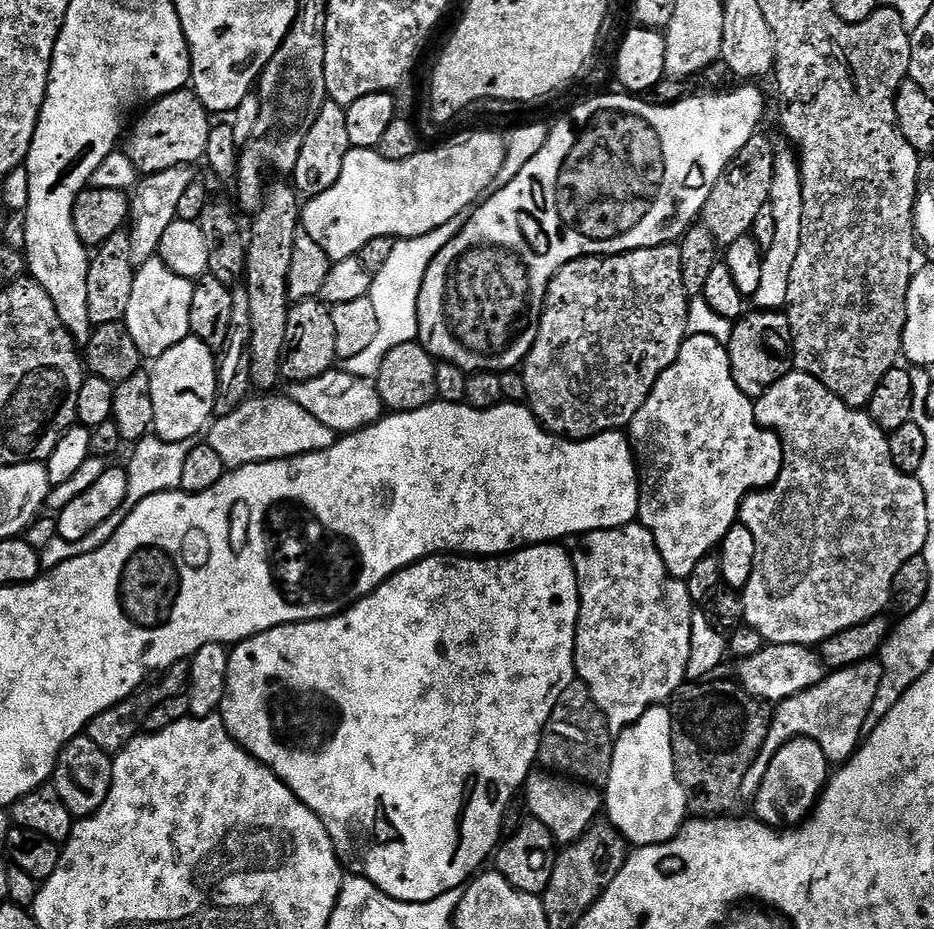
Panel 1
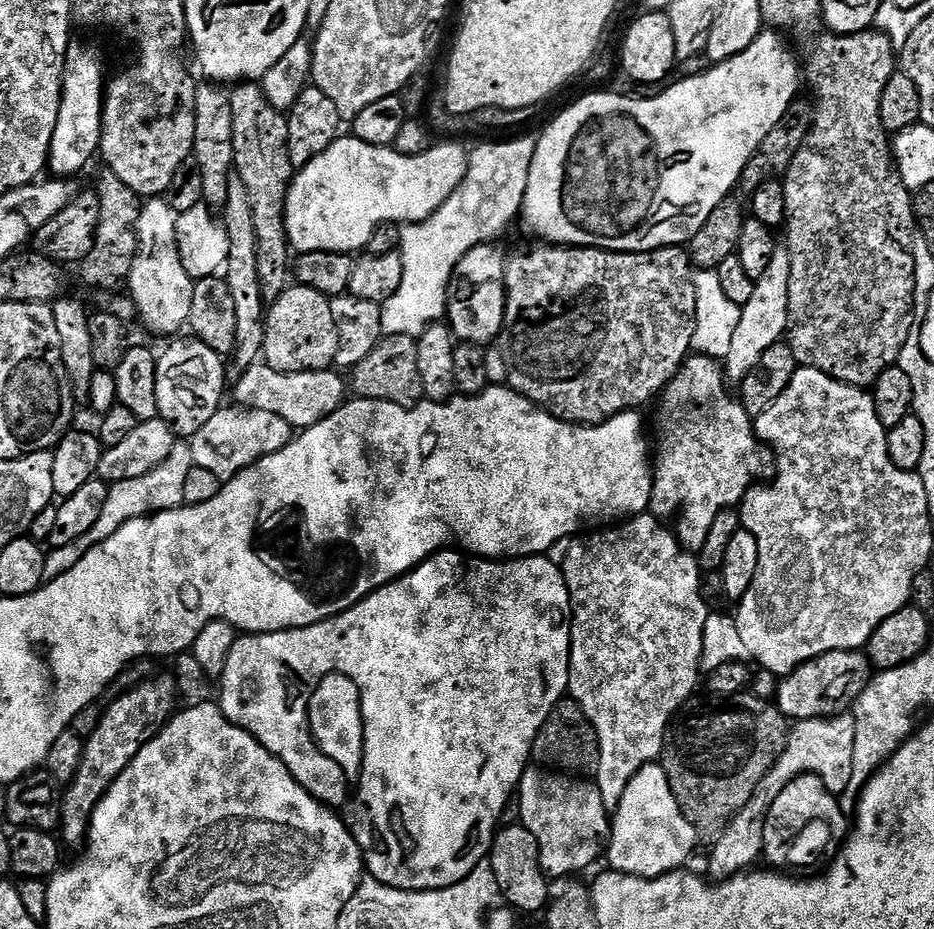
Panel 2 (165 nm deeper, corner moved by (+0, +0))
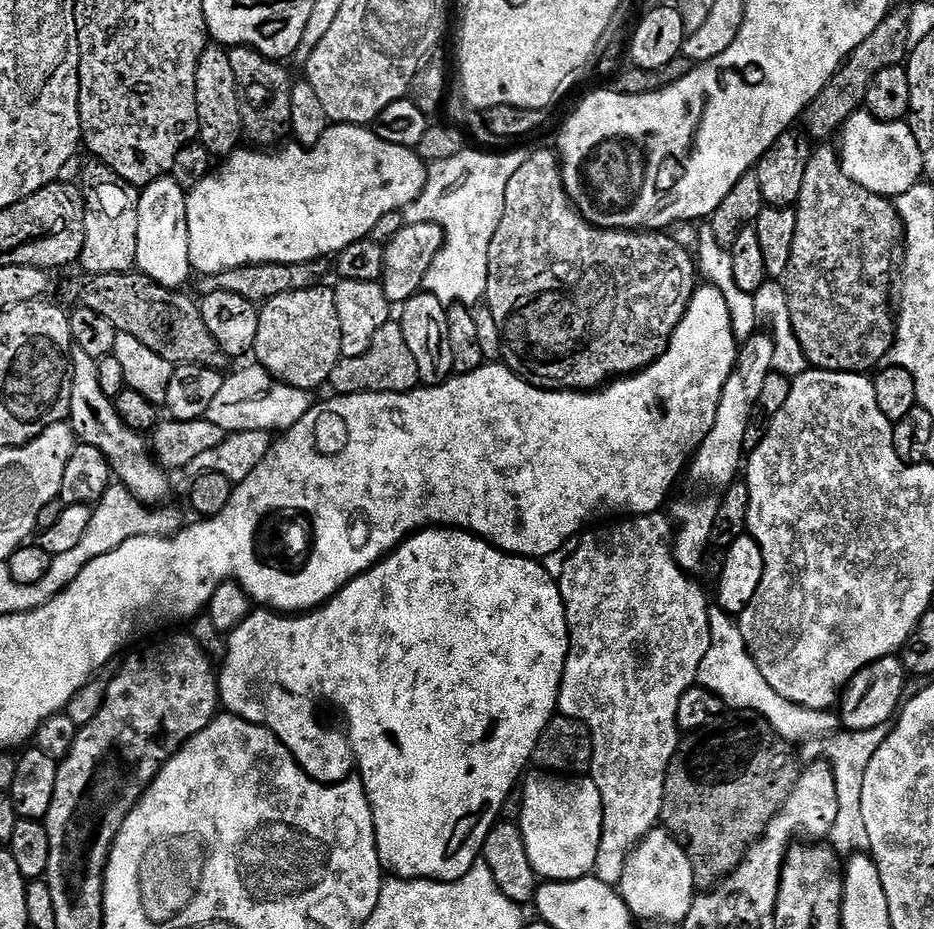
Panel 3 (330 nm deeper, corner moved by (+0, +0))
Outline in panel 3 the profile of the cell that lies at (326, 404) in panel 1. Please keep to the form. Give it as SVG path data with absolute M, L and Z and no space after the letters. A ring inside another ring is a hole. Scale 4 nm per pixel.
M251 366L223 377L214 402L210 402L206 419L214 426L222 426L226 434L258 430L269 434L283 434L293 428L311 410L314 397L307 388L295 388L274 380L265 368Z

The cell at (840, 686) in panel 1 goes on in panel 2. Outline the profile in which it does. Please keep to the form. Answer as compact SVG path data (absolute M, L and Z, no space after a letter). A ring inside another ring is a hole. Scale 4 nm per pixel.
M852 714L830 716L823 720L801 720L791 725L786 742L786 750L778 758L778 762L770 770L754 790L750 802L742 808L739 814L731 820L730 826L711 845L712 853L708 856L707 875L713 881L728 880L732 876L747 873L757 859L761 859L764 850L764 829L760 821L767 817L769 807L774 798L782 794L790 781L805 774L820 776L822 782L831 792L843 794L852 788L854 774L854 734L856 733L856 718Z

